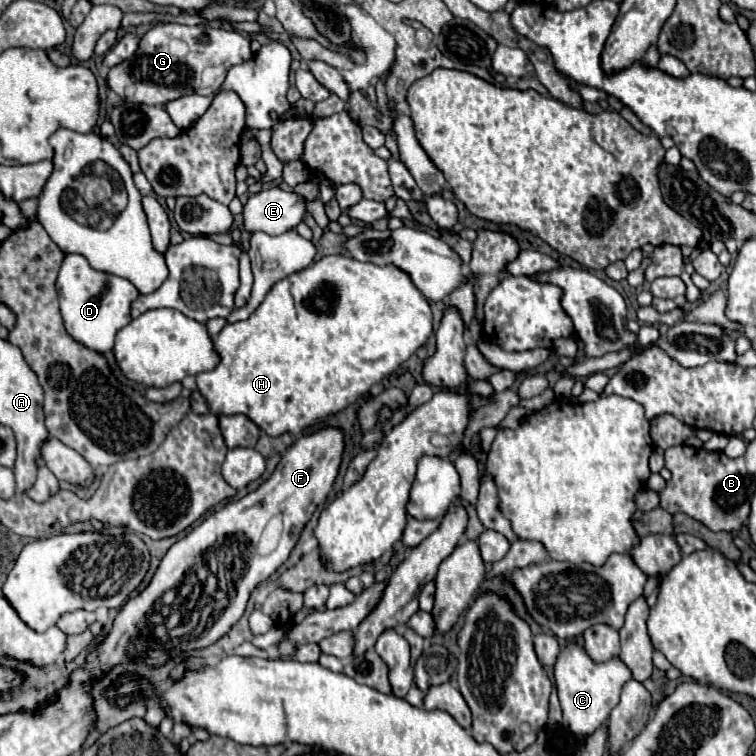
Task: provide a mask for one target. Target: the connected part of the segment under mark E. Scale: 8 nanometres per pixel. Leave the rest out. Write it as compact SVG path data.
M266 188L256 196L250 196L244 204L244 230L250 234L262 230L270 236L278 236L300 224L304 212L306 204L300 194L284 192L280 188Z

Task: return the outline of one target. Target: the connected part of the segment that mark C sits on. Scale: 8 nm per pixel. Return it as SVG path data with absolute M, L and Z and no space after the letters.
M570 642L560 652L558 662L554 664L554 678L556 678L556 686L558 686L560 706L564 712L562 726L576 740L584 740L608 720L612 708L620 700L622 686L632 676L630 676L630 670L626 668L626 664L622 664L618 658L608 660L606 664L594 664L582 646Z

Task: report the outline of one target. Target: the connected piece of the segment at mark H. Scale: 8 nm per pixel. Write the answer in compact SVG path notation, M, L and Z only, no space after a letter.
M324 256L318 262L314 262L312 266L276 282L272 286L272 290L268 292L268 296L264 298L264 302L256 308L256 312L244 320L244 322L236 322L236 324L228 324L222 328L222 332L214 338L214 350L220 356L220 362L214 370L210 372L200 372L196 376L198 382L198 390L200 394L206 398L206 402L210 404L210 410L214 414L244 414L250 420L254 420L254 424L258 424L268 436L280 436L280 434L292 434L298 436L302 434L306 428L316 426L318 422L324 422L328 416L344 410L346 406L354 404L362 394L366 394L376 382L380 382L384 376L392 374L402 362L406 362L432 334L432 310L428 300L424 298L424 294L414 286L412 278L388 264L388 266L376 266L372 262L358 262L358 260L350 260L350 256Z

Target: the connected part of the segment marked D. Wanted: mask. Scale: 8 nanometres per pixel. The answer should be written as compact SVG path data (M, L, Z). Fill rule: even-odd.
M66 254L58 273L58 296L64 328L82 346L108 354L114 348L114 338L120 328L124 328L130 318L130 304L138 298L136 286L120 276L94 270L88 260L80 254Z

